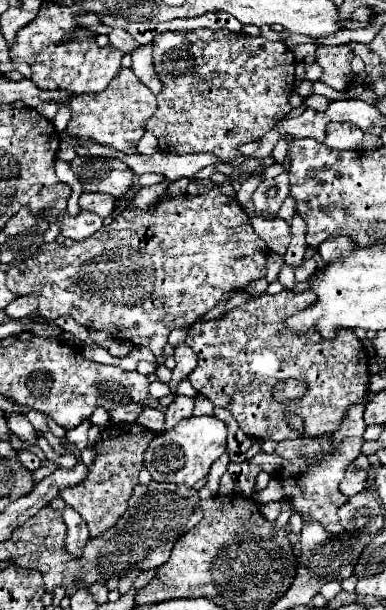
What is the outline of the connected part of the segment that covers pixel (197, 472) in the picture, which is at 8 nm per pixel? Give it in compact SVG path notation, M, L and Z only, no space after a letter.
M211 415L189 417L175 425L171 431L155 435L155 439L149 443L145 451L145 461L155 481L187 483L189 487L193 487L199 479L203 479L209 473L211 463L225 453L225 445L227 445L225 421Z

